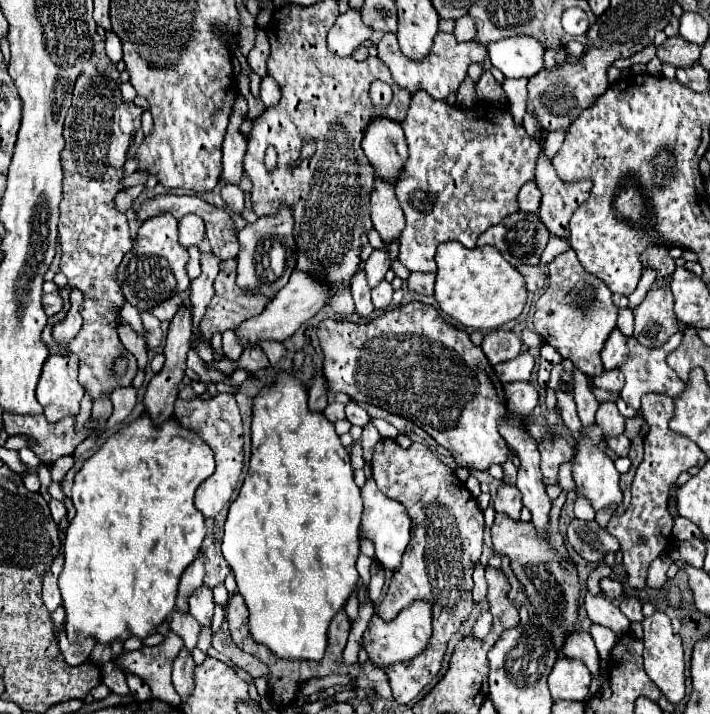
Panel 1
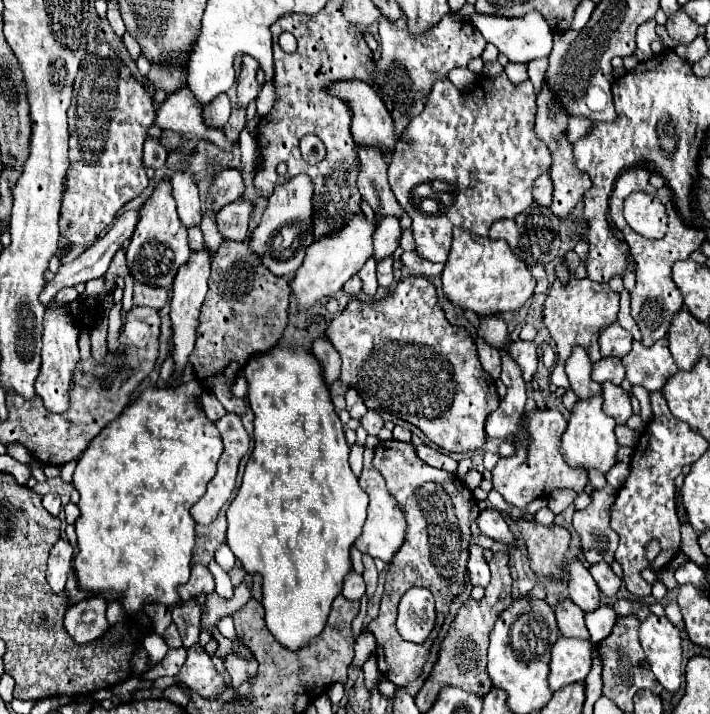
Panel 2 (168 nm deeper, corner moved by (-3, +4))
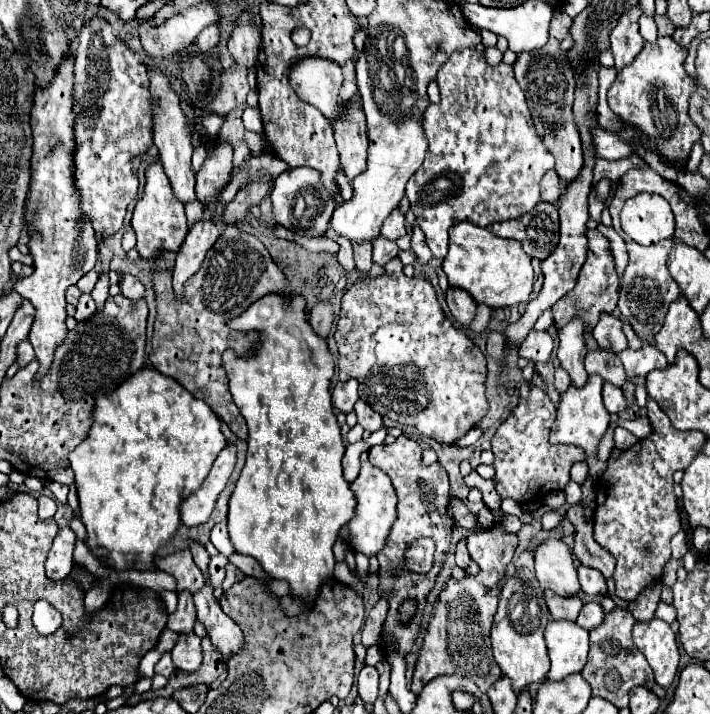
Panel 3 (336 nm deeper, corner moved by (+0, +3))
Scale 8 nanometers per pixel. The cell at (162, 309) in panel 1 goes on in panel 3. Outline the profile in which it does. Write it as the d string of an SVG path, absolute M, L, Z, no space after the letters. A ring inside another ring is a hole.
M123 273L121 281L119 281L119 289L121 289L121 293L125 297L129 297L133 301L135 299L143 299L143 293L145 293L145 287L141 285L141 281L137 277L129 275L129 273Z

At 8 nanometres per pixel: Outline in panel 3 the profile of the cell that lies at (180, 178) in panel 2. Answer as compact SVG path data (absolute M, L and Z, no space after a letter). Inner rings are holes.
M149 69L147 75L149 75L151 95L155 101L159 101L159 107L153 111L153 123L155 123L153 141L155 141L155 147L159 149L159 159L163 161L163 167L171 181L175 197L183 203L189 203L195 199L195 175L191 173L191 153L193 153L191 129L187 127L187 119L179 107L179 97L171 89L171 83L167 81L165 73L161 73L159 69Z

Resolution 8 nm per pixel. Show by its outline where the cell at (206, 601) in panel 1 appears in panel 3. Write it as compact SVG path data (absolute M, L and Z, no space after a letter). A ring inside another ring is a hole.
M187 549L185 551L175 551L173 555L167 555L165 559L157 557L155 559L155 569L171 573L177 581L177 591L187 589L191 593L197 593L205 585L203 573L195 565L195 561L193 561L193 557Z

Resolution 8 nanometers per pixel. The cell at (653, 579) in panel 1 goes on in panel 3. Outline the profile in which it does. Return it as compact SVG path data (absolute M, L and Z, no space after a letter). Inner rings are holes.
M660 600L655 611L655 617L667 621L667 623L673 623L675 621L675 608L673 605L669 605Z

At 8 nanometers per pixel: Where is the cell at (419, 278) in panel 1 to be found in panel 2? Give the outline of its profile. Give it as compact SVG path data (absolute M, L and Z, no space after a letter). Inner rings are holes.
M404 252L400 260L410 270L410 274L414 274L414 276L434 278L434 276L440 276L442 270L444 270L444 264L432 264L428 260L420 258L416 252Z

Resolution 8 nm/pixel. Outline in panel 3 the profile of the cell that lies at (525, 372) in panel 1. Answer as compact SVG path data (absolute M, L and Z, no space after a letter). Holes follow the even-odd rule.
M531 331L523 345L519 347L519 357L531 359L531 361L547 361L553 349L553 339L547 331Z

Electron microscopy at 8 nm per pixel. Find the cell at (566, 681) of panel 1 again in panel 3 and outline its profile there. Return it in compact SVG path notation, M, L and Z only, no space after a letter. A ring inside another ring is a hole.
M549 619L545 643L551 659L547 679L565 679L571 673L581 673L589 653L589 631L565 619Z

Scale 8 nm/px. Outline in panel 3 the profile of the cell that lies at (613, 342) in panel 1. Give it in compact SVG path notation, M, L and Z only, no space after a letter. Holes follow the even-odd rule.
M611 313L601 315L599 323L593 329L593 337L597 339L601 349L607 349L613 353L623 351L623 349L627 349L627 337L621 327L623 327L623 323L619 317L615 317Z

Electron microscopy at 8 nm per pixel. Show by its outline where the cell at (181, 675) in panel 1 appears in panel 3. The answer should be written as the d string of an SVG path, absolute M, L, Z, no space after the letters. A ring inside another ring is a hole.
M179 591L177 593L179 603L177 603L177 611L169 615L167 621L167 629L175 631L175 633L191 633L193 625L195 625L195 605L193 605L193 595L189 591Z

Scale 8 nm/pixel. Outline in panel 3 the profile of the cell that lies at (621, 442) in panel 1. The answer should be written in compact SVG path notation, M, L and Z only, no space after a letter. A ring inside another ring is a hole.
M615 427L615 447L617 449L629 449L635 441L637 441L637 437L633 433L629 433L625 427Z

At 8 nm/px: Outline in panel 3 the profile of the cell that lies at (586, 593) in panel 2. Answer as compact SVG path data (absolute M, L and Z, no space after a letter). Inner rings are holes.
M545 539L535 549L535 575L537 575L537 581L539 581L541 589L551 589L551 591L555 591L557 595L563 595L563 597L581 593L571 549L561 539Z

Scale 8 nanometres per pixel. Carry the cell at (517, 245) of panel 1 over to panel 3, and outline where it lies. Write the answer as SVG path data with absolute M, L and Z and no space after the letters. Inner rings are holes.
M537 203L519 219L509 219L491 225L497 237L519 239L525 253L537 259L545 259L555 251L559 243L559 215L553 203Z

